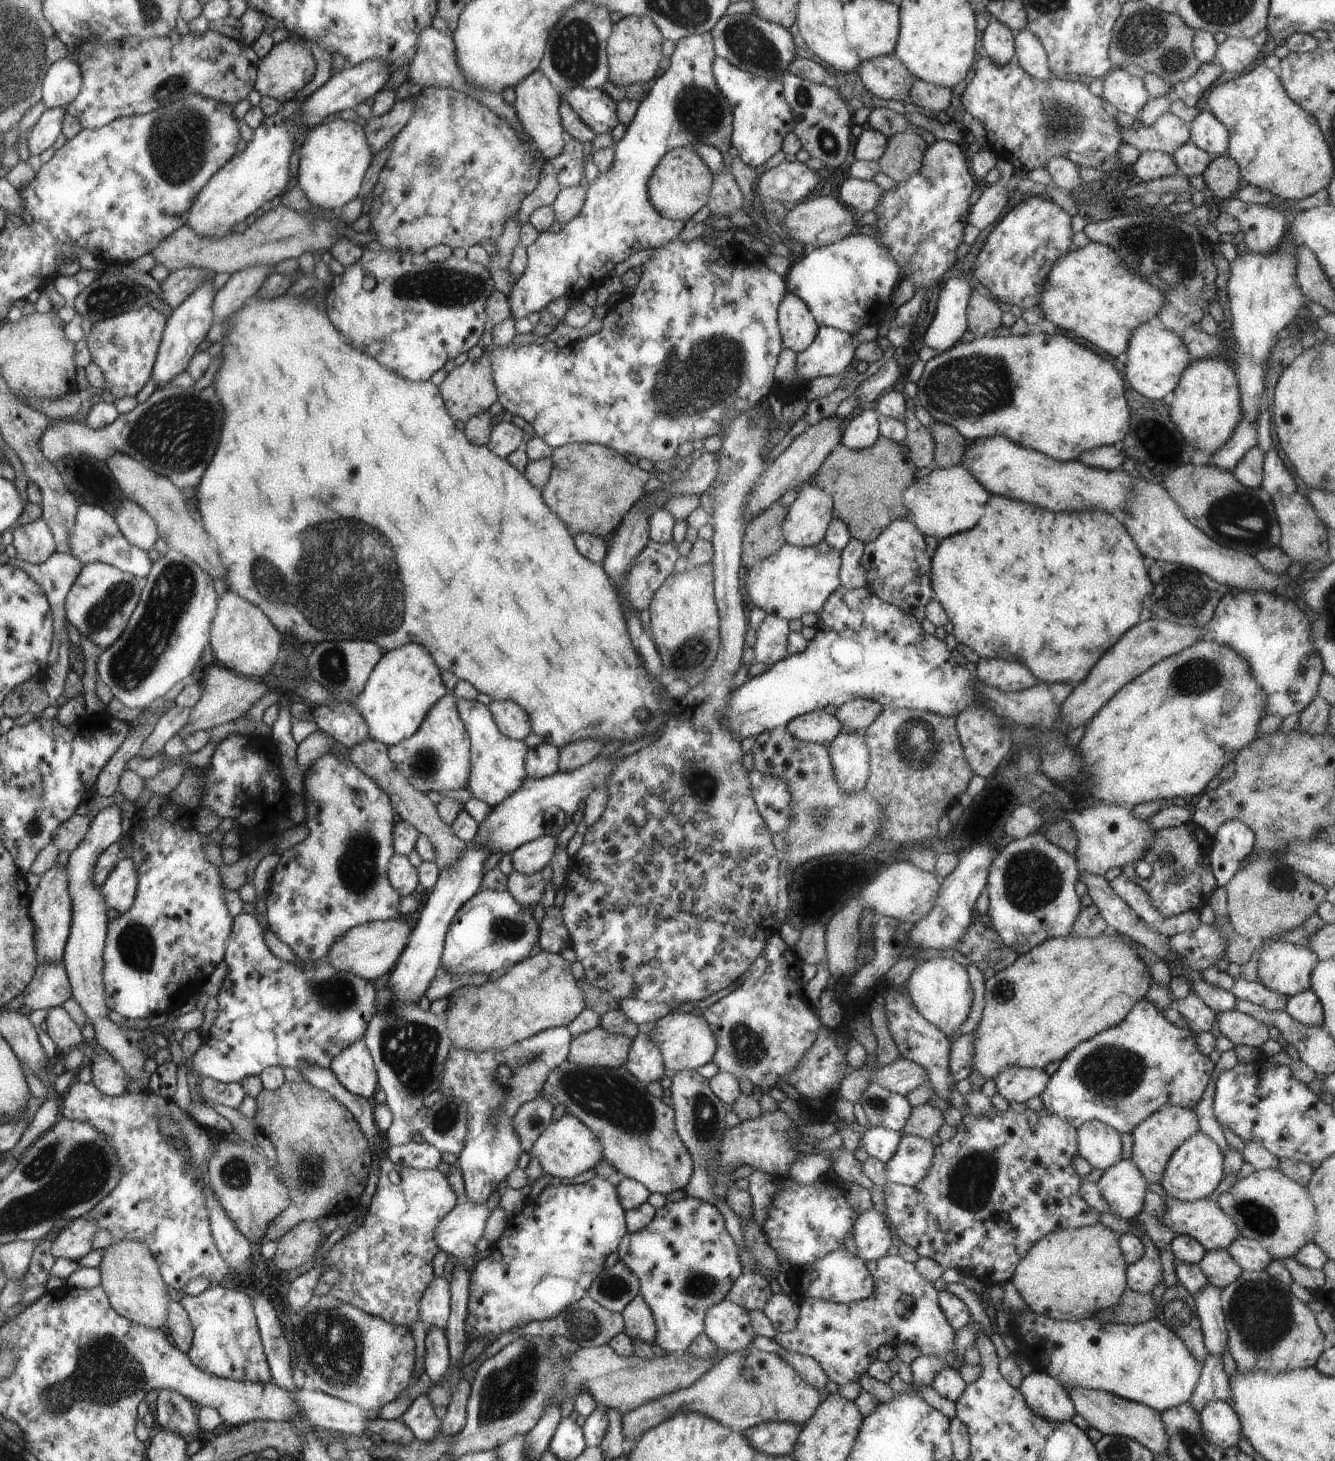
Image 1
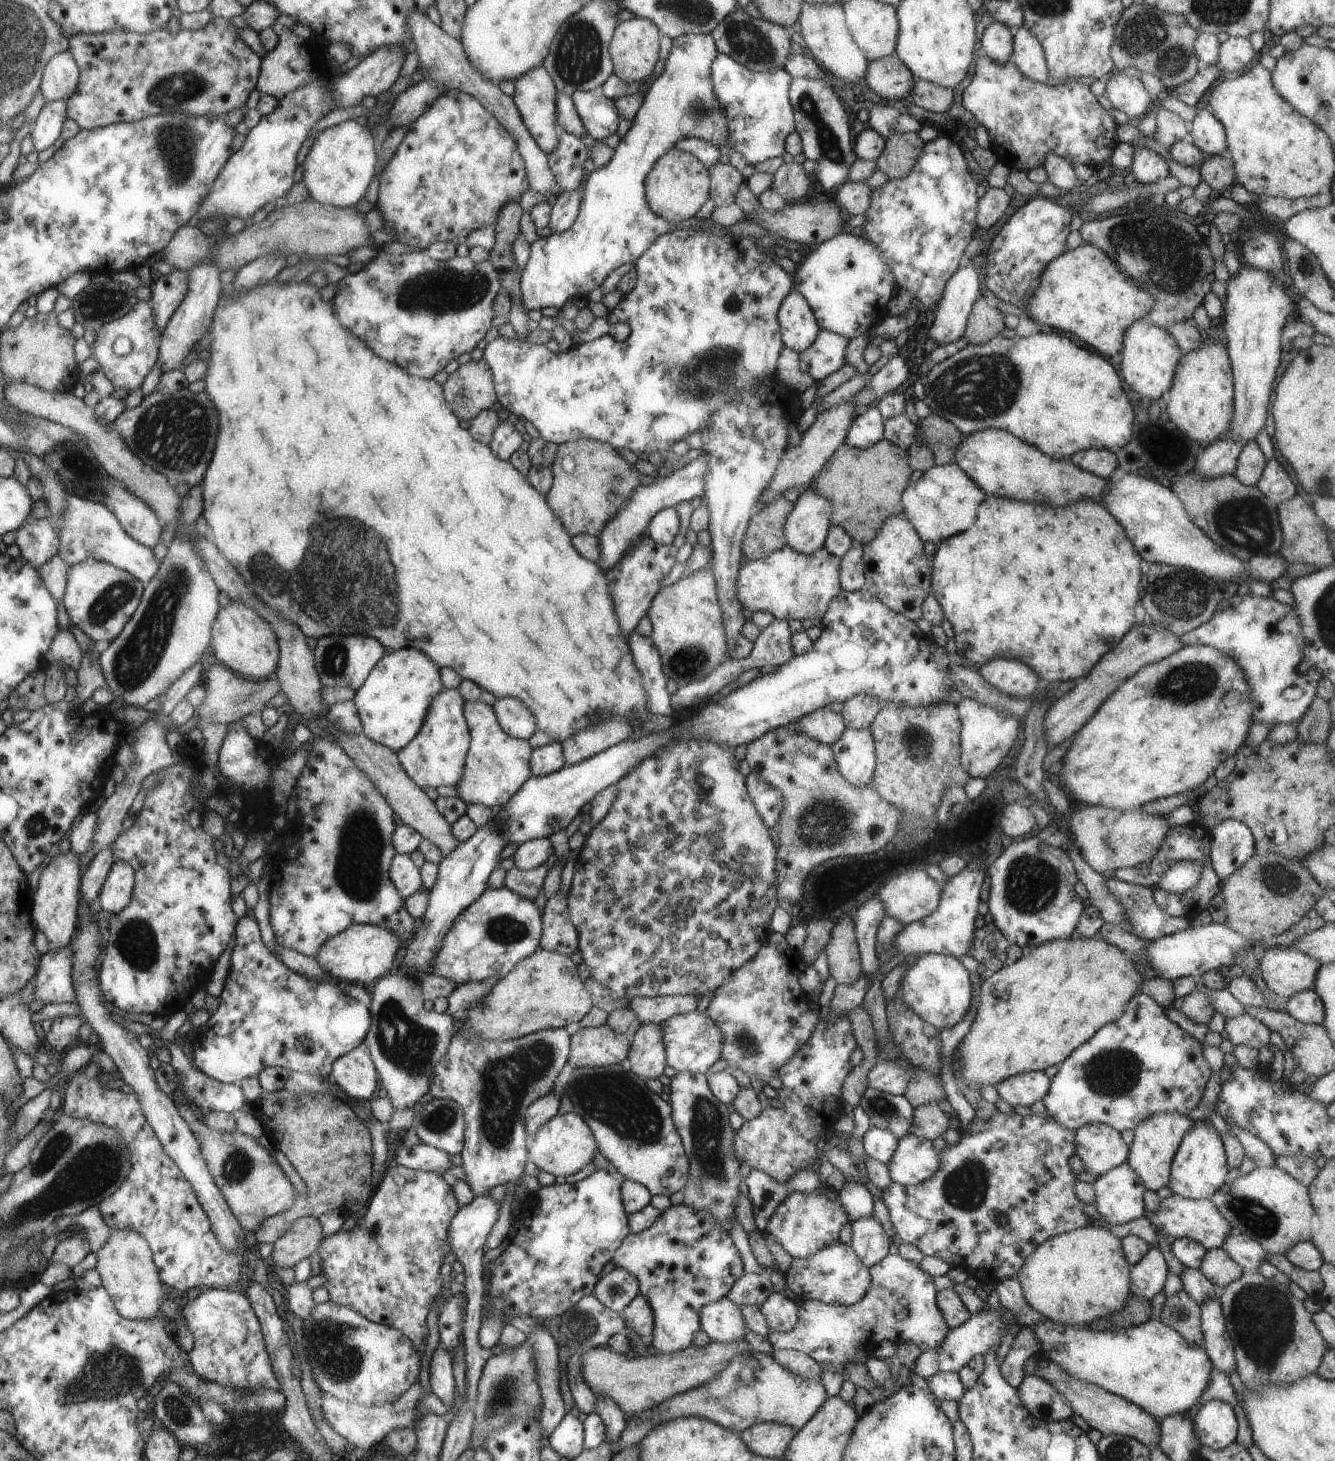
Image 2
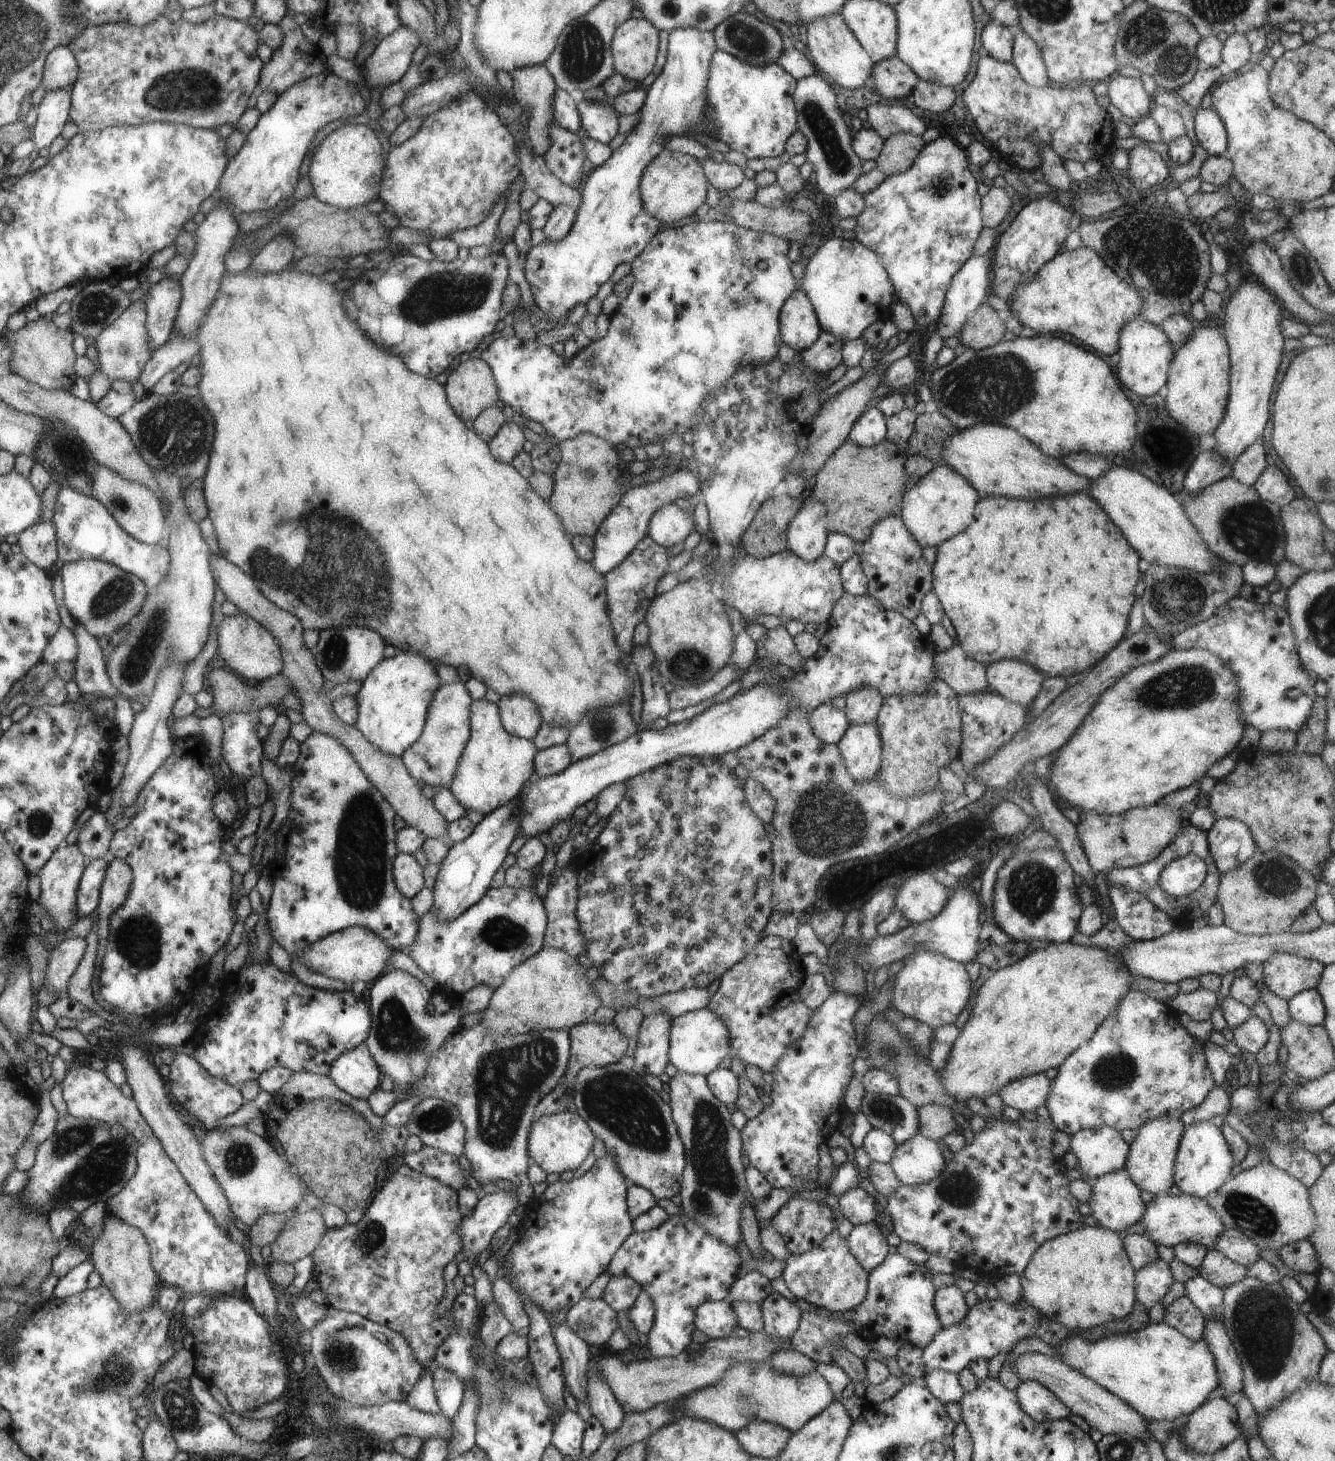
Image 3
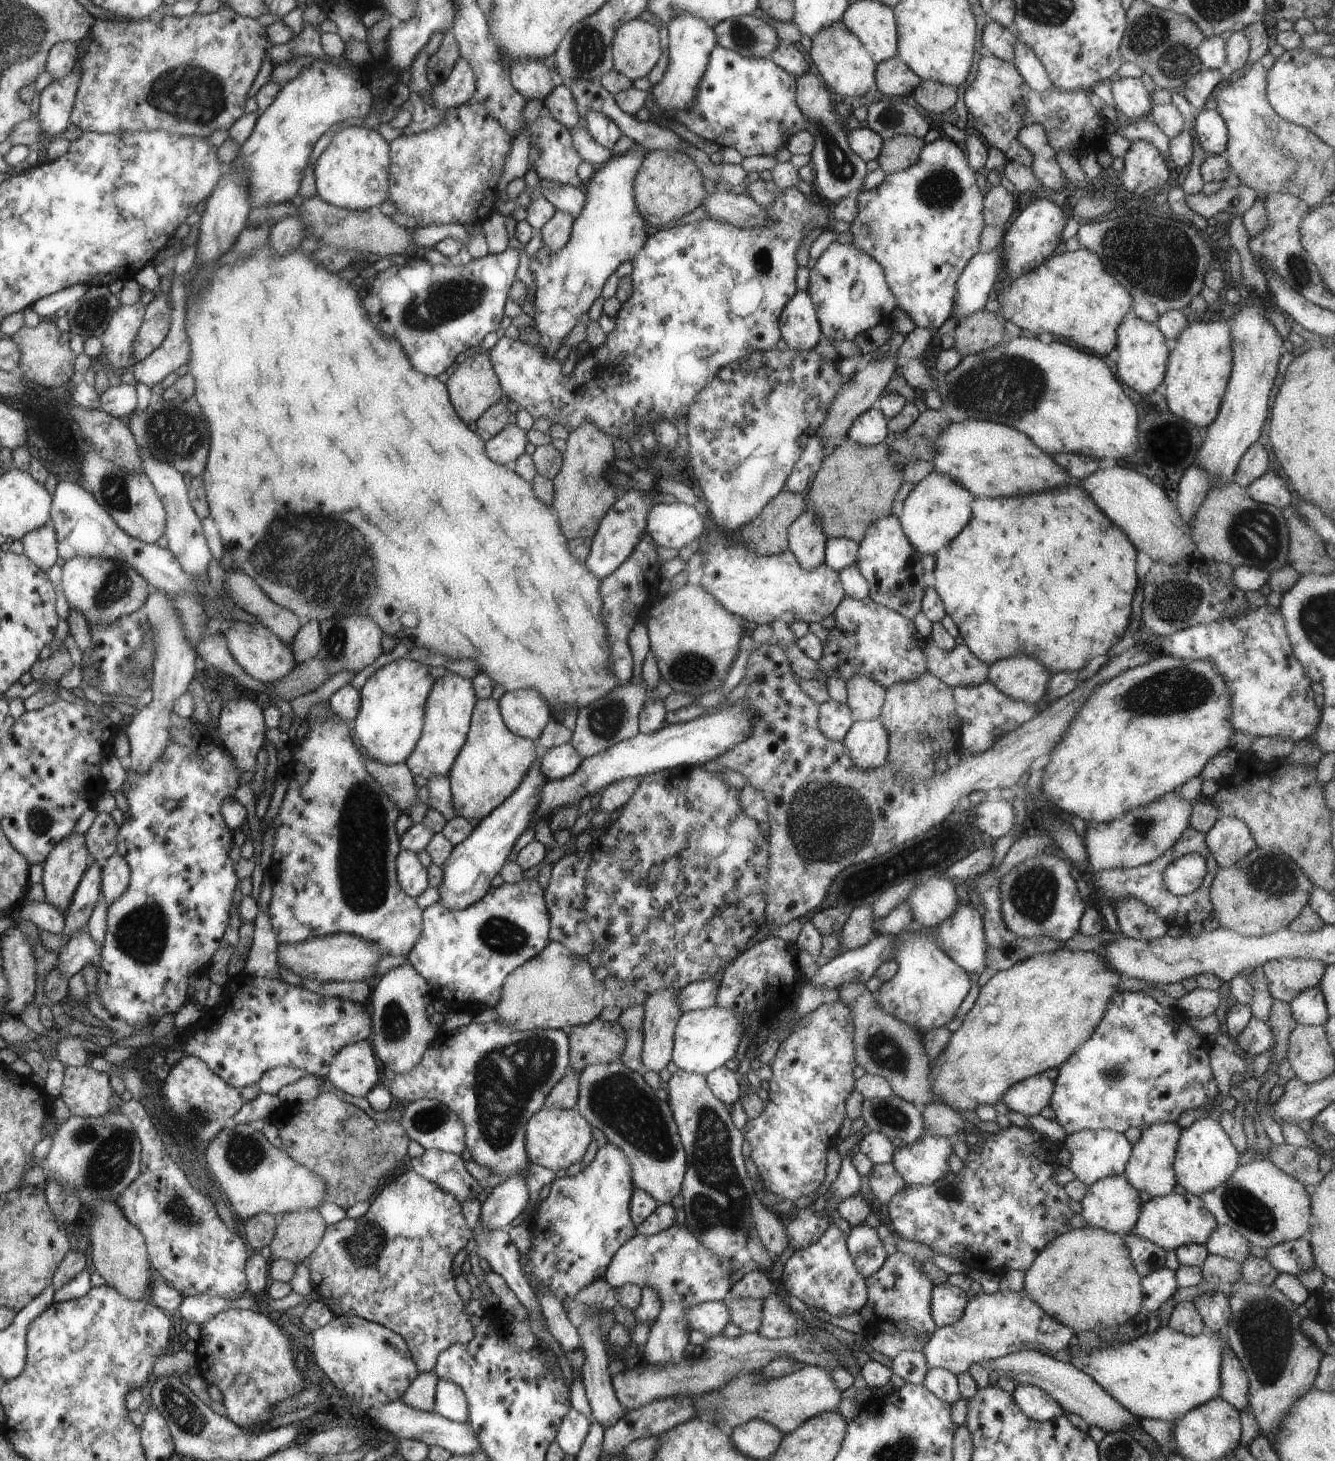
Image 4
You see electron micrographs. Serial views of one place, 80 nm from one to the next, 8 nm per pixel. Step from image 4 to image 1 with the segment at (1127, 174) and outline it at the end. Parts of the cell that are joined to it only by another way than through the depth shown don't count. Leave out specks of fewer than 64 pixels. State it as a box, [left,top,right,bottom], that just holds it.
[1133,151,1180,181]

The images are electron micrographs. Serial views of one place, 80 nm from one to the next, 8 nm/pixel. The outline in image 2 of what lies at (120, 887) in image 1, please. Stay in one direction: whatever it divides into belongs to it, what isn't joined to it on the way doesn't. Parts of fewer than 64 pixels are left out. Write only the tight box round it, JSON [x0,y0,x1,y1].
[96,860,136,915]

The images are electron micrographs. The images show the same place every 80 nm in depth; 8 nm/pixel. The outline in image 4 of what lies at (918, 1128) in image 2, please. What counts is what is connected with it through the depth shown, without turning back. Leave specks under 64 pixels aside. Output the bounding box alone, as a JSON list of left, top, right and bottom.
[920,1101,965,1139]

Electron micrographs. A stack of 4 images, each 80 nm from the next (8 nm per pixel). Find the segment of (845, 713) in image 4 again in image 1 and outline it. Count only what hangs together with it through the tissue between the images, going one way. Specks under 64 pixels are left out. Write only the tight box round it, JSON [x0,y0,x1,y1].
[785,709,844,745]

